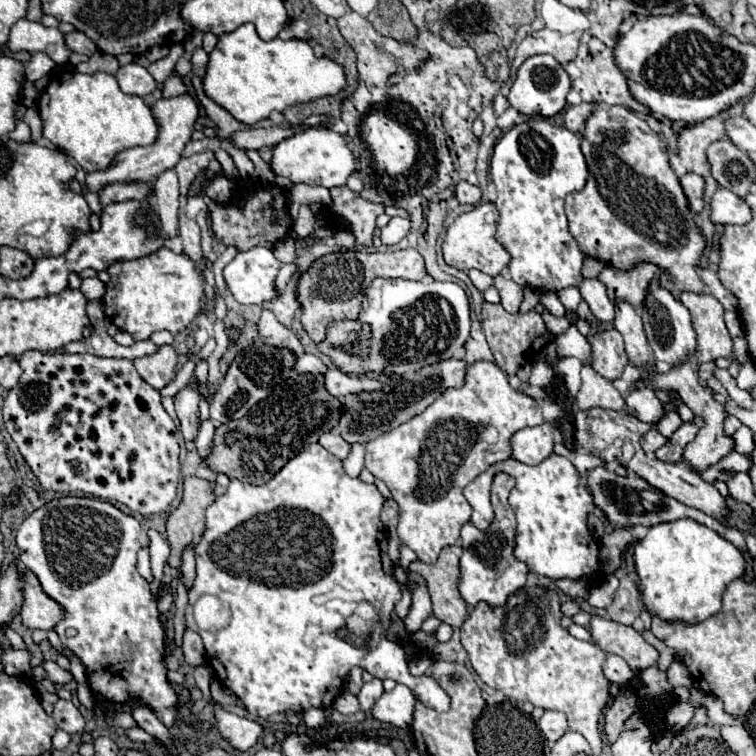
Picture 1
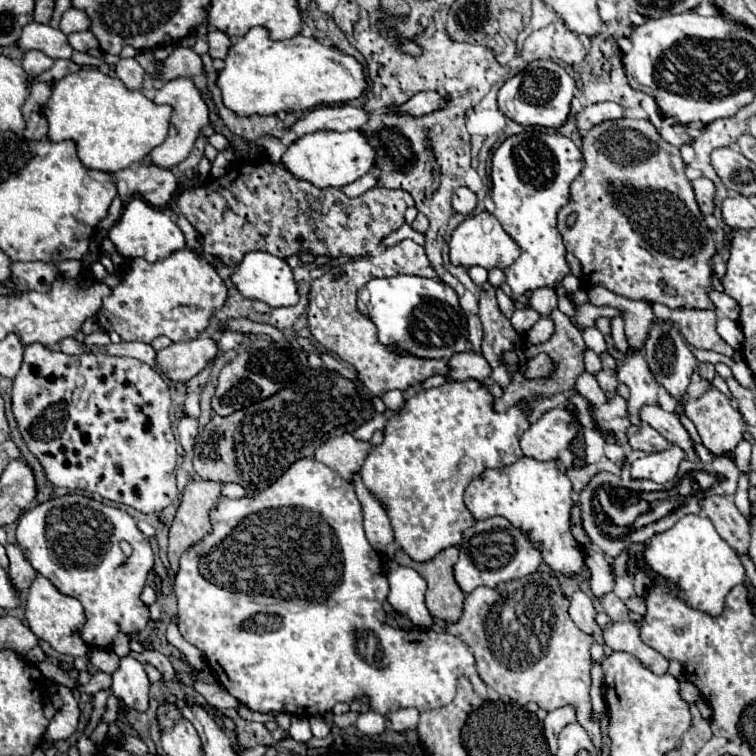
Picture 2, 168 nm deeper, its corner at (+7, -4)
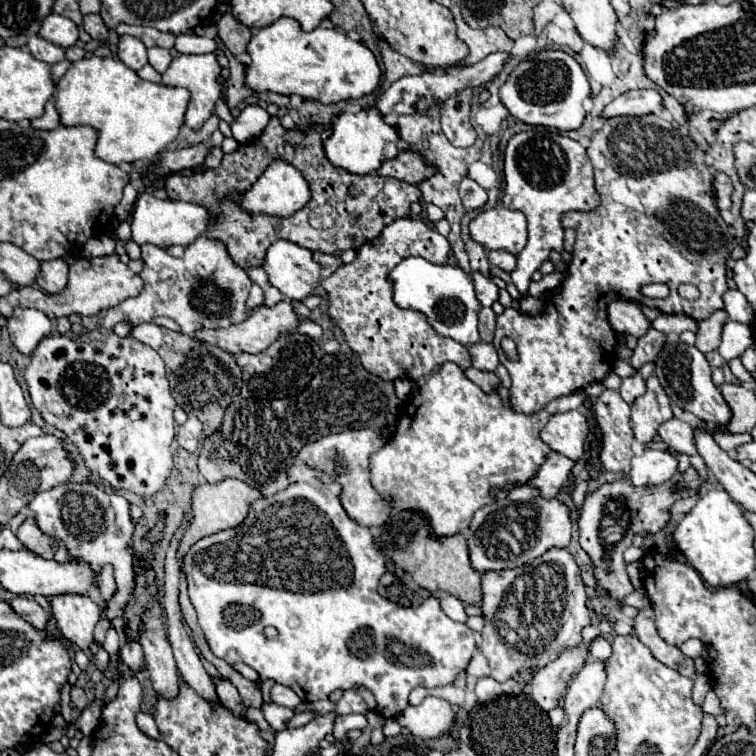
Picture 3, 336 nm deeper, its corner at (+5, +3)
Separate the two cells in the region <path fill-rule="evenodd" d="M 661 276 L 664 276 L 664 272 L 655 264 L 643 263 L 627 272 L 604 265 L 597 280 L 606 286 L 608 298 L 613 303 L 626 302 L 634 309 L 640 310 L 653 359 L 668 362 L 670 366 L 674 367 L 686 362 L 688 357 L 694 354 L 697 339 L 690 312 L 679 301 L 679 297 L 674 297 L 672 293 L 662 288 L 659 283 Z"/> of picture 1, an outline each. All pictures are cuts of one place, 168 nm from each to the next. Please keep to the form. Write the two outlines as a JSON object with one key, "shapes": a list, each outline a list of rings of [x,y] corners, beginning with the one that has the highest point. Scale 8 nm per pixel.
{"shapes":[[[[643,263],[627,272],[604,265],[597,280],[606,286],[608,298],[613,303],[626,302],[641,310],[651,282],[661,276],[664,272],[655,264]]],[[[659,279],[651,282],[640,313],[653,359],[668,362],[674,367],[686,362],[688,357],[694,354],[697,339],[690,312],[679,301],[679,297],[674,297],[672,293],[662,288]]]]}

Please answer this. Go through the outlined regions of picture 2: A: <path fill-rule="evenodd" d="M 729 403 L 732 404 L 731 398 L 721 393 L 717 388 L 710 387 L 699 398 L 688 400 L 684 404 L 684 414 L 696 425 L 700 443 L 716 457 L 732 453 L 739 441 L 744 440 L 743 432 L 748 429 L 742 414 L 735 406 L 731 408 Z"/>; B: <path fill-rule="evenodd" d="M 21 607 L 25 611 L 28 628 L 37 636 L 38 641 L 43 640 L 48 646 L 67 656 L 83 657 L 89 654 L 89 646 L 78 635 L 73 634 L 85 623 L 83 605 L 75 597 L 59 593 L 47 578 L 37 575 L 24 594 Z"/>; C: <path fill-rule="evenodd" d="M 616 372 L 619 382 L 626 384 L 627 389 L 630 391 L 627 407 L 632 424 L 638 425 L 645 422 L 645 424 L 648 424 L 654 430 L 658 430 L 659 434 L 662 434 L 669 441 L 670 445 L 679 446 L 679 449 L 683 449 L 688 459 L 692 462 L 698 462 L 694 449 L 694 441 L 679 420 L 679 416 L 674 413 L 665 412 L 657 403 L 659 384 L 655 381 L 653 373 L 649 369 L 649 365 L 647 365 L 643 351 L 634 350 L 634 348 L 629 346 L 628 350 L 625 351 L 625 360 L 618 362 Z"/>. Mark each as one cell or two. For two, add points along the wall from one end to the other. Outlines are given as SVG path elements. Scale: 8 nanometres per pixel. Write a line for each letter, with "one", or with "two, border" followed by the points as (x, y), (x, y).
A: one
B: one
C: two, border (657, 404), (645, 404), (638, 411), (637, 414), (640, 422)

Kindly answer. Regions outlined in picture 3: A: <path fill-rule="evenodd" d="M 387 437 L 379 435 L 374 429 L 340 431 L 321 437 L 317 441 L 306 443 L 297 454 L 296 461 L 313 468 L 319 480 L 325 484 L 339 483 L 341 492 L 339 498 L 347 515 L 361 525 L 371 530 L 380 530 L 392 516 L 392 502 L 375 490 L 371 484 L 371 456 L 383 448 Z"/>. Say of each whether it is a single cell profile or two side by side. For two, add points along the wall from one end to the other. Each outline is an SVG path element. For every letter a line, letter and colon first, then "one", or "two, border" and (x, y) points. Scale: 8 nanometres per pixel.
A: one

